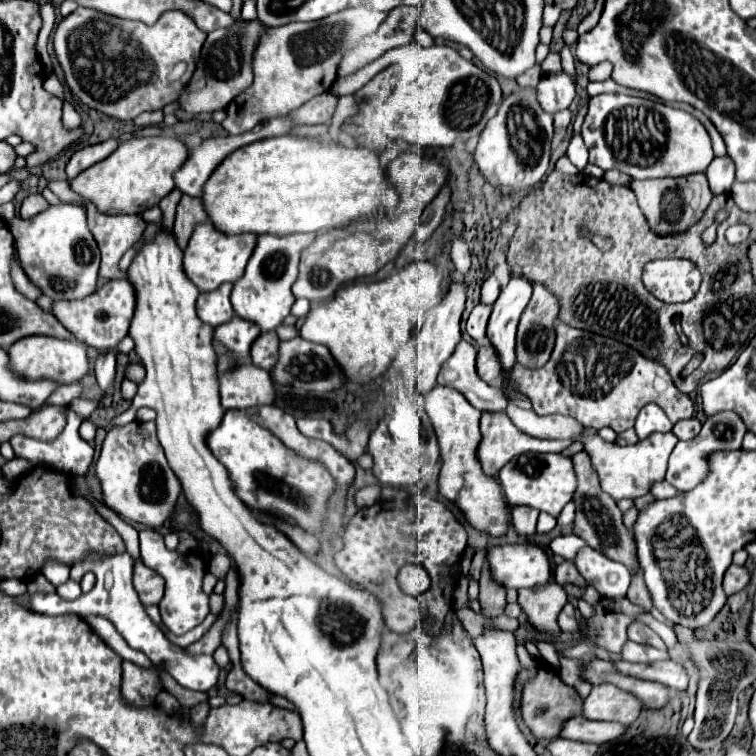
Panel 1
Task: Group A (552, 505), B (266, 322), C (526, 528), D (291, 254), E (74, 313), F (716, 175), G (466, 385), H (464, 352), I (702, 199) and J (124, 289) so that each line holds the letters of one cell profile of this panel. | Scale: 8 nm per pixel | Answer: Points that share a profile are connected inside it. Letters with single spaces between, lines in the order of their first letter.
A
B D
C
E J
F
G H
I

